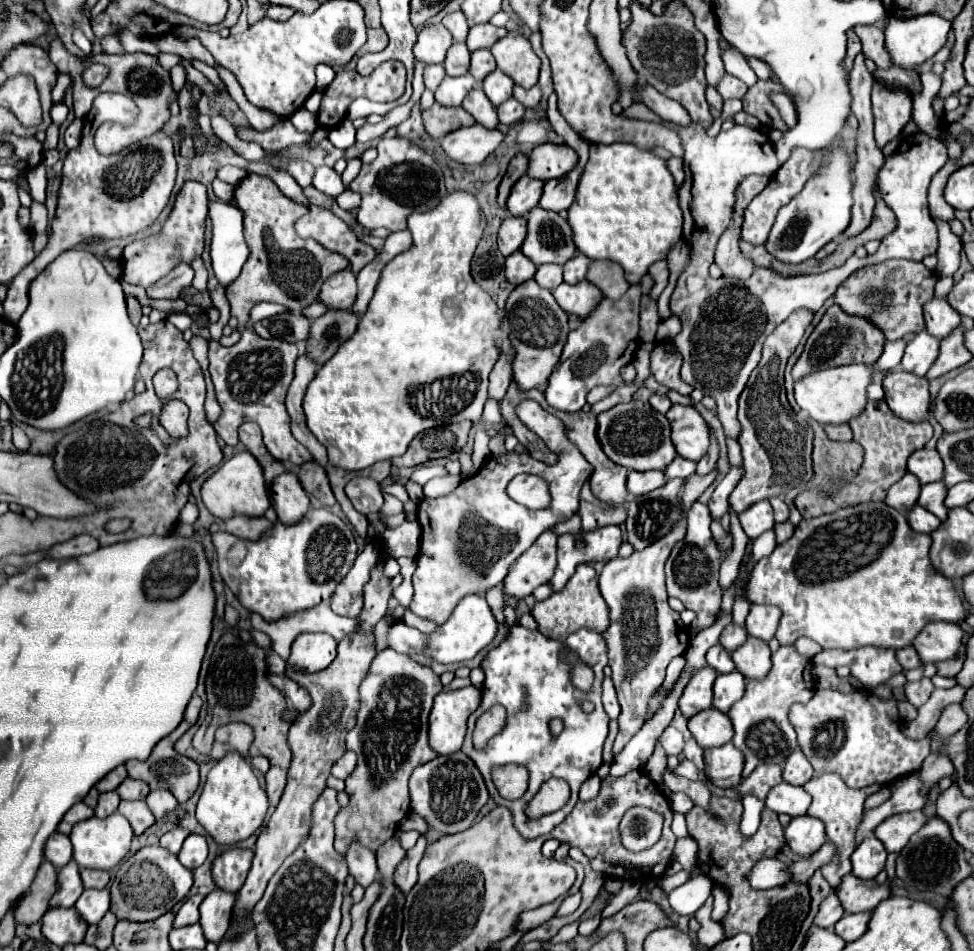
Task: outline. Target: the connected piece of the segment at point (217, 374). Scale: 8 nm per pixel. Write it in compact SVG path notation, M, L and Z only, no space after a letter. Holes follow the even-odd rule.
M244 330L240 342L236 342L230 348L224 348L220 342L210 340L208 358L210 358L210 374L216 388L216 398L222 406L222 414L212 426L226 444L230 446L238 444L236 430L242 422L256 422L262 428L264 444L268 452L276 460L292 462L298 466L304 462L314 462L314 458L310 458L308 448L302 446L290 434L290 416L284 406L288 386L294 378L294 362L298 358L296 344L278 338L264 340L254 330ZM236 396L254 396L254 400L244 400Z

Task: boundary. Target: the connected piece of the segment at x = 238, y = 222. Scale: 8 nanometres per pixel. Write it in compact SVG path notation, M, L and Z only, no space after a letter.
M212 202L210 204L212 220L212 244L210 258L212 268L222 286L228 286L240 274L244 262L248 260L248 246L244 240L242 212L234 204Z

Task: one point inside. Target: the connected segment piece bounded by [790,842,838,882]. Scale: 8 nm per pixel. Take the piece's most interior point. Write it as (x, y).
(802, 870)

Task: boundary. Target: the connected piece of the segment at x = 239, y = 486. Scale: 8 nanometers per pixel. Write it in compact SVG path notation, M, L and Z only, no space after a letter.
M246 450L236 452L202 484L202 502L208 512L220 520L230 518L234 514L264 516L264 512L270 508L270 496L258 460Z

